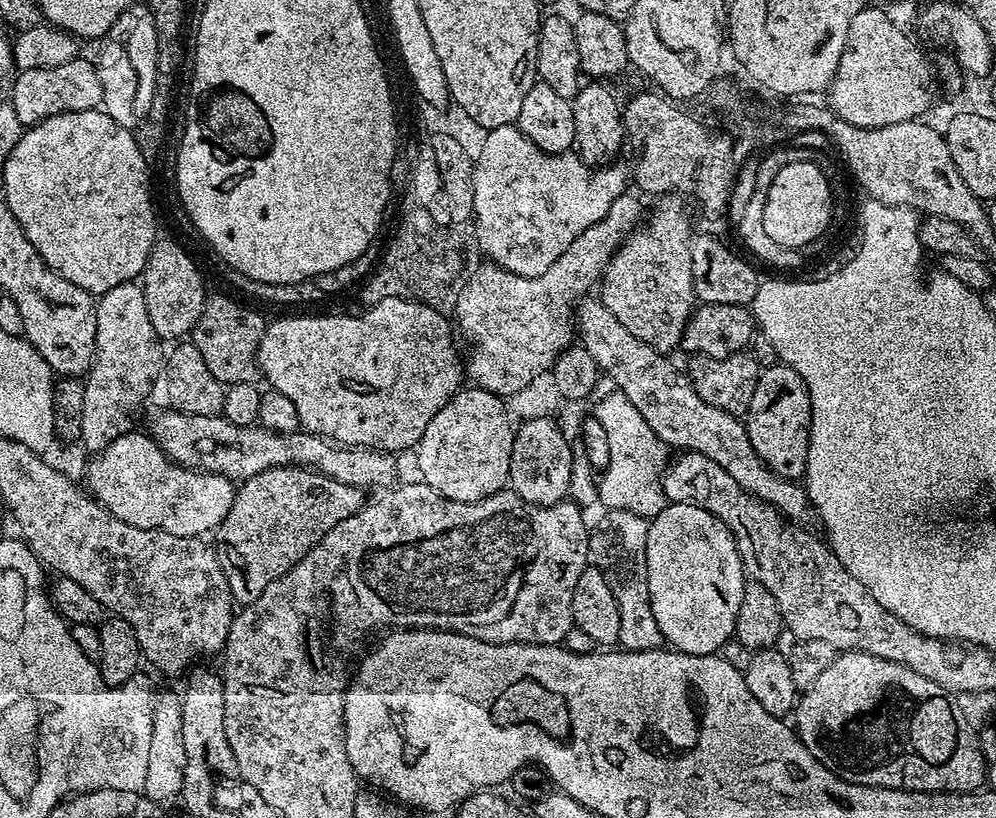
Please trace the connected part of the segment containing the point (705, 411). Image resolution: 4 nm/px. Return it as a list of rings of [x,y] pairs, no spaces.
[[[598,298],[585,299],[579,305],[574,316],[574,324],[578,329],[579,347],[584,348],[590,354],[590,358],[594,358],[601,373],[607,379],[609,376],[616,383],[613,384],[615,391],[621,392],[634,404],[647,425],[669,449],[680,448],[676,450],[706,454],[706,458],[710,458],[710,462],[718,462],[718,466],[722,466],[722,470],[726,470],[730,474],[730,478],[734,478],[734,482],[738,482],[738,486],[742,486],[744,492],[756,496],[772,508],[777,508],[781,516],[793,522],[803,521],[803,516],[810,512],[807,491],[797,481],[775,476],[769,468],[764,467],[754,446],[750,446],[748,430],[743,419],[726,414],[726,410],[718,410],[718,406],[710,406],[710,402],[702,402],[702,398],[698,398],[687,375],[681,369],[679,372],[668,361],[671,359],[665,353],[646,346],[646,342],[642,342],[640,338],[634,338],[634,334],[630,334],[630,330],[626,330],[626,326],[622,326],[622,322],[618,322],[618,318],[614,318],[614,314],[610,314],[610,310],[606,310],[606,306]]]

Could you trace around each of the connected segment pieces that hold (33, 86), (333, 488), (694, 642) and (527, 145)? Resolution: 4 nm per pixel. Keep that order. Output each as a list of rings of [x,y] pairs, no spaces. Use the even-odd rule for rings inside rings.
[[[77,58],[66,62],[66,66],[26,69],[10,85],[10,105],[23,126],[41,124],[43,120],[67,112],[95,112],[103,102],[102,82],[91,59]]]
[[[271,468],[243,481],[226,518],[214,533],[214,547],[237,605],[253,604],[262,590],[285,579],[308,551],[338,522],[358,514],[366,503],[363,488],[346,486],[306,468]]]
[[[669,503],[650,520],[646,570],[654,622],[675,651],[711,656],[733,639],[746,573],[730,530],[714,514],[698,506]]]
[[[513,125],[498,126],[484,140],[484,145],[477,151],[474,156],[476,169],[474,170],[474,225],[476,224],[476,240],[480,244],[484,244],[489,240],[488,248],[493,252],[490,256],[491,263],[498,265],[499,268],[505,268],[507,272],[513,272],[519,276],[541,276],[546,274],[546,270],[550,270],[550,266],[554,266],[554,262],[558,262],[558,258],[570,246],[570,242],[574,242],[574,238],[578,238],[588,229],[591,224],[596,224],[610,210],[610,206],[618,197],[625,195],[627,184],[630,184],[630,172],[623,168],[619,162],[613,163],[611,166],[601,167],[599,170],[593,169],[580,158],[579,155],[573,154],[571,151],[561,152],[559,154],[549,154],[542,151],[538,146],[534,146],[534,142],[530,142],[530,138],[526,138]]]

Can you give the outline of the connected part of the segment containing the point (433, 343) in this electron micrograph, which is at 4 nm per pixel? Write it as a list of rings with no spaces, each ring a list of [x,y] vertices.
[[[392,297],[361,311],[361,316],[288,316],[285,320],[274,321],[273,324],[271,321],[265,327],[263,342],[259,346],[257,356],[259,375],[268,379],[267,387],[271,391],[284,394],[286,398],[290,398],[290,402],[294,402],[301,429],[305,432],[322,436],[325,440],[331,440],[333,444],[343,444],[345,448],[374,448],[378,452],[389,454],[401,454],[400,452],[406,451],[407,448],[415,449],[419,445],[422,434],[426,434],[426,426],[430,426],[434,414],[438,414],[438,410],[442,410],[442,406],[446,406],[461,387],[462,356],[460,360],[459,354],[456,353],[456,344],[452,341],[454,328],[449,317],[447,320],[436,308],[438,307],[431,303]]]

